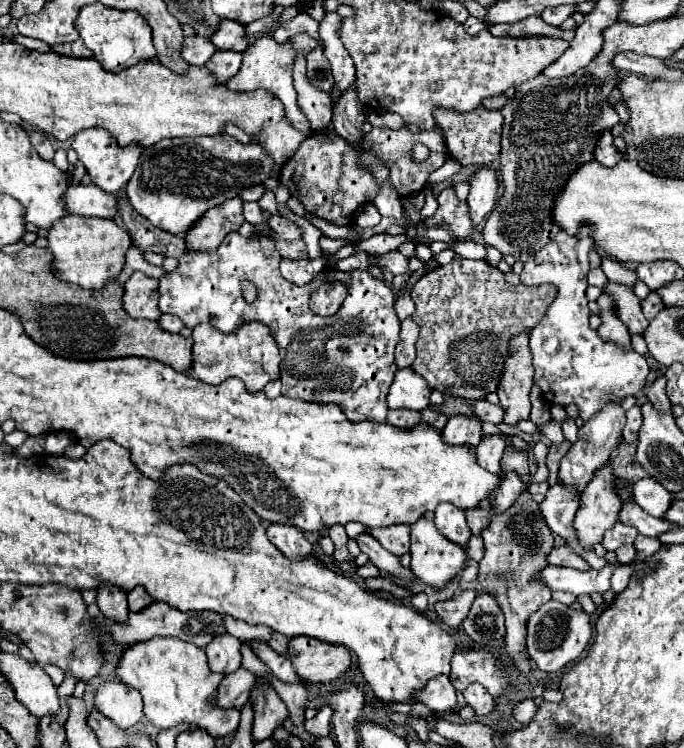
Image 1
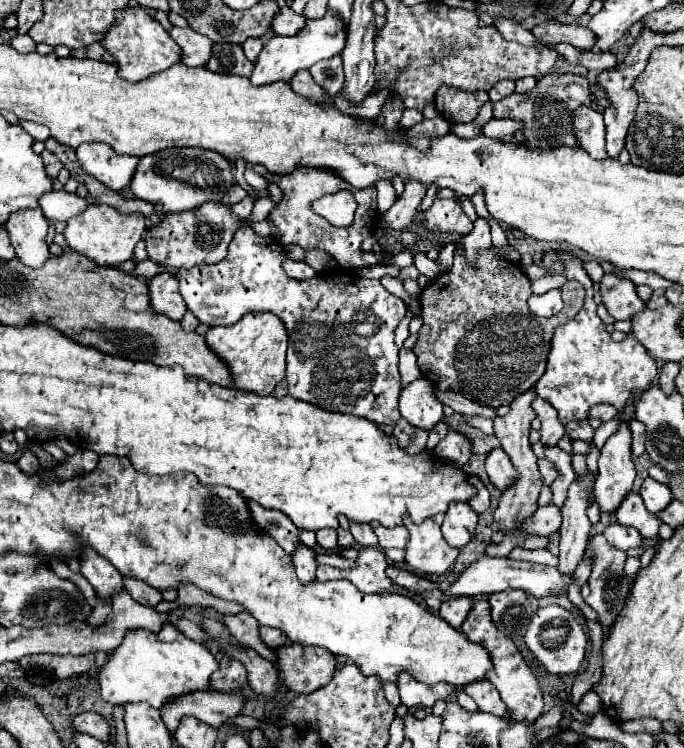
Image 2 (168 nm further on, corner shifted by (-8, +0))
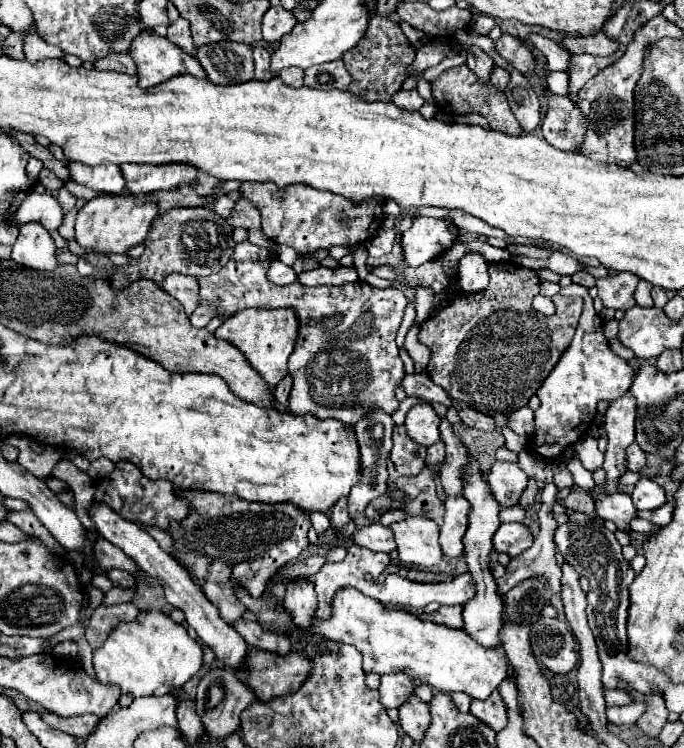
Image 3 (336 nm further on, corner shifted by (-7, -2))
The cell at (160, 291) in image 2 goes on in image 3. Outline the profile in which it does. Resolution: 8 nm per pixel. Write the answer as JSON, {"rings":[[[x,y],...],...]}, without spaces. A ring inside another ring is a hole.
{"rings":[[[169,274],[169,278],[165,278],[165,282],[161,282],[161,288],[167,290],[167,294],[171,294],[173,298],[177,298],[183,304],[187,316],[191,316],[193,310],[199,306],[197,278],[189,278],[183,274]]]}

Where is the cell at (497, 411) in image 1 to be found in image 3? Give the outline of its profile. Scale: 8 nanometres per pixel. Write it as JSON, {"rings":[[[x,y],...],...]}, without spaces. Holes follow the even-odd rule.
{"rings":[[[421,372],[417,376],[415,374],[407,374],[401,380],[401,386],[407,392],[407,396],[419,396],[425,402],[431,400],[431,402],[439,402],[439,404],[451,406],[451,396],[445,390],[441,390],[437,384],[433,384],[429,374],[425,374],[425,372]]]}

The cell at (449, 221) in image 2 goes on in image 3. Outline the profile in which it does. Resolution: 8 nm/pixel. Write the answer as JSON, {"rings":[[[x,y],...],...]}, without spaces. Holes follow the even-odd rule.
{"rings":[[[417,216],[413,226],[401,234],[403,262],[417,268],[453,246],[453,234],[443,220]]]}

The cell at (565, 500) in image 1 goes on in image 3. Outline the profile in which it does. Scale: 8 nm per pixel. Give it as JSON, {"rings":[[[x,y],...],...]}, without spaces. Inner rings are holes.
{"rings":[[[509,522],[509,524],[501,524],[497,534],[493,536],[493,548],[497,552],[505,552],[511,558],[525,552],[529,546],[533,544],[531,532],[527,526],[523,526],[521,522]]]}

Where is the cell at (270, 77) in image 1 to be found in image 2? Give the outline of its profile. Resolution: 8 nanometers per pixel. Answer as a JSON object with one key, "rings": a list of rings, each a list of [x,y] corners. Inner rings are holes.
{"rings":[[[328,10],[324,18],[320,18],[320,20],[308,20],[306,28],[302,28],[294,36],[272,36],[264,44],[262,52],[258,54],[258,58],[254,62],[254,70],[252,70],[250,82],[254,86],[270,84],[270,82],[276,82],[276,80],[290,82],[300,68],[310,68],[318,60],[326,60],[326,58],[330,58],[334,54],[340,54],[342,48],[344,48],[344,44],[346,44],[346,32],[342,28],[342,22],[336,20],[334,12]]]}

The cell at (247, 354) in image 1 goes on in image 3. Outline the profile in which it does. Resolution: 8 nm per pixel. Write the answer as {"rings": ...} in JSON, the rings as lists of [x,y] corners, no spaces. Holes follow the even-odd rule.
{"rings":[[[247,308],[237,314],[233,314],[223,326],[215,330],[215,336],[221,340],[231,342],[233,346],[241,348],[249,364],[265,378],[269,386],[277,386],[287,376],[287,360],[293,354],[299,326],[297,326],[297,314],[291,308]]]}

